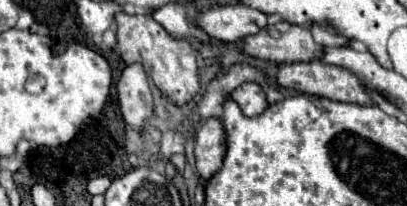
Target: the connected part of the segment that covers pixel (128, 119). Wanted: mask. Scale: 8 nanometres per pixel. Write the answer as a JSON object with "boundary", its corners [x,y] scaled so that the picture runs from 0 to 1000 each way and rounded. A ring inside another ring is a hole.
{"boundary":[[[322,306],[297,345],[287,461],[307,597],[317,597],[327,626],[346,626],[356,578],[376,549],[366,383],[346,306]]]}

